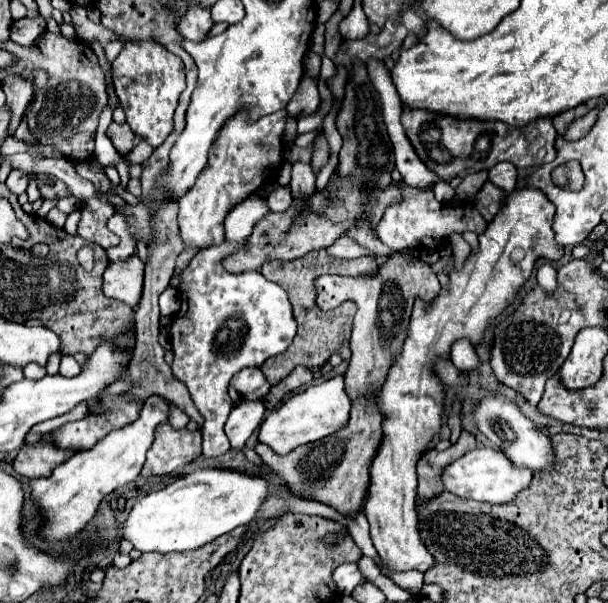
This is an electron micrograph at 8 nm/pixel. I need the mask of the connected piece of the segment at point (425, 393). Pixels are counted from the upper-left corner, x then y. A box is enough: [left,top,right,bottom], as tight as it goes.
[363,187,563,573]

